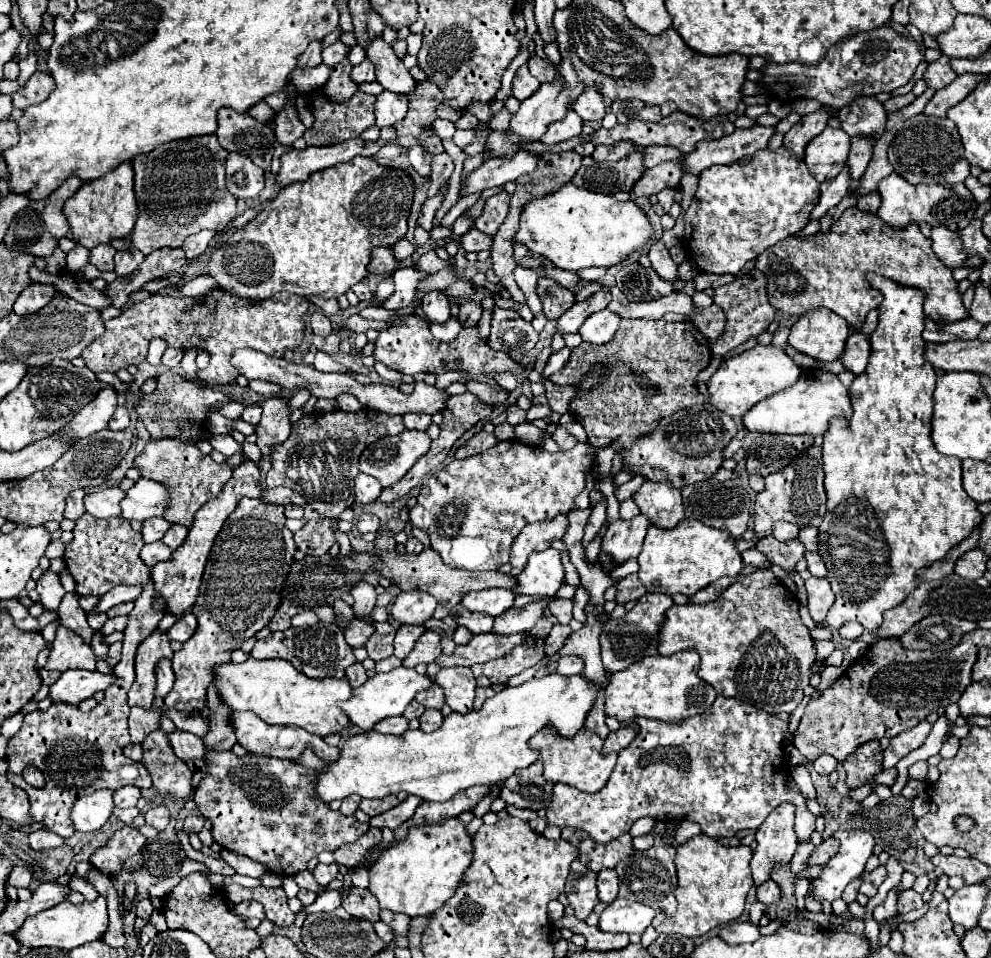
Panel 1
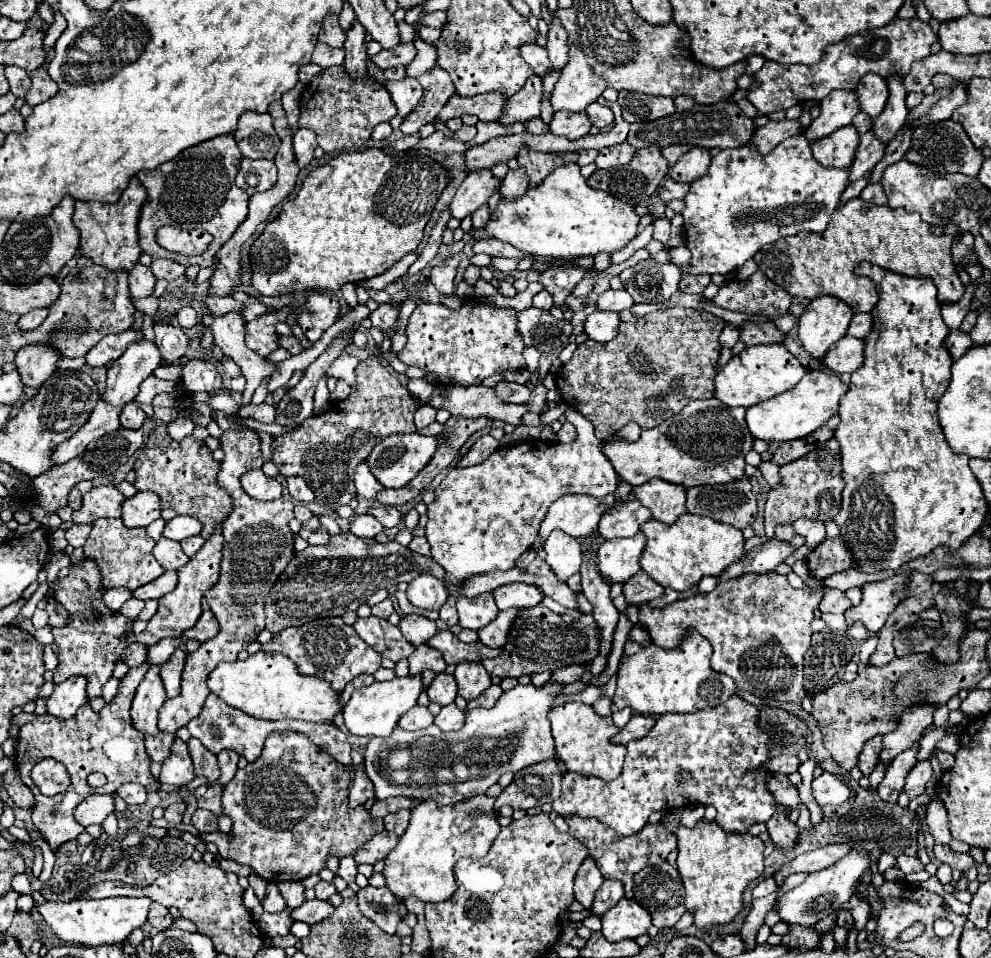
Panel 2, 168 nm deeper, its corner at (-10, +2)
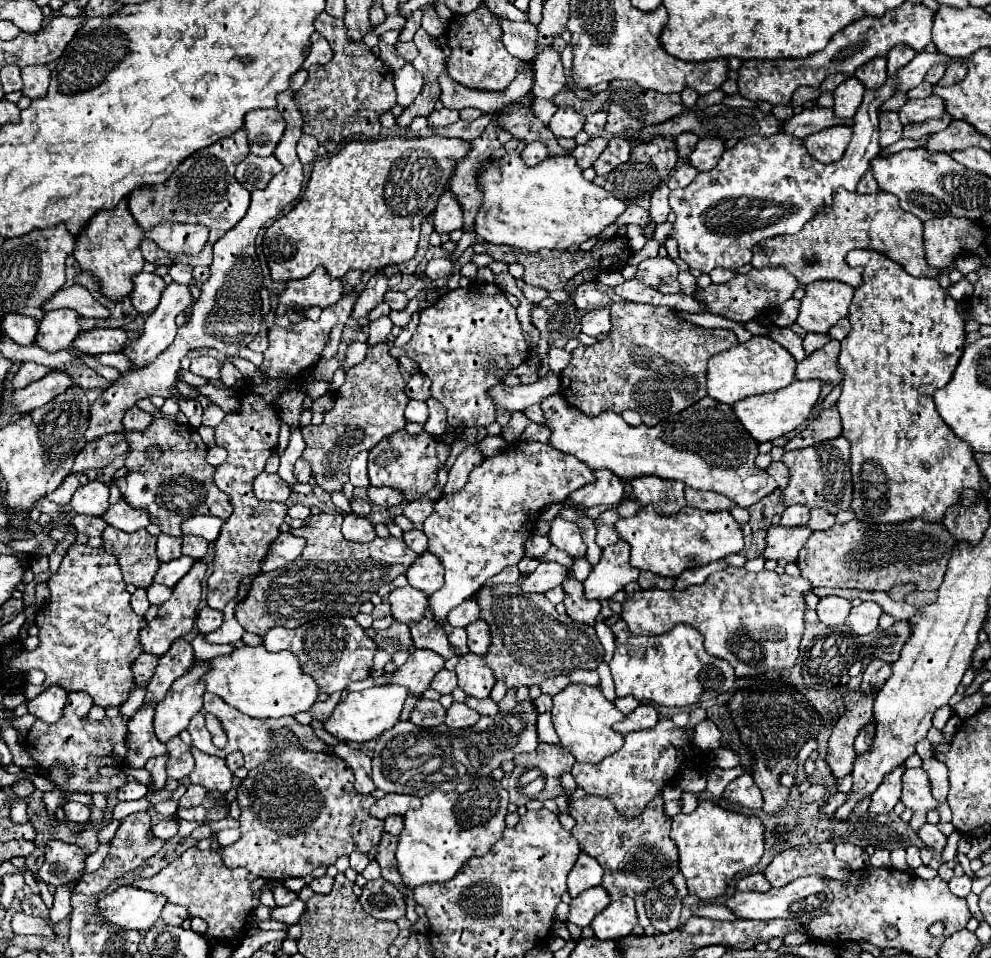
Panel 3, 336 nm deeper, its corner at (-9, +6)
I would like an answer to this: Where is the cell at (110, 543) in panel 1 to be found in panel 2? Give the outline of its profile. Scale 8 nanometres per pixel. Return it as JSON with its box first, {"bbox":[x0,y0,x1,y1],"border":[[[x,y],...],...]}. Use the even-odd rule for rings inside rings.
{"bbox":[83,519,165,591],"border":[[[97,519],[93,523],[93,531],[87,537],[87,543],[83,545],[85,557],[95,559],[103,569],[103,585],[109,589],[125,587],[129,591],[135,591],[137,587],[163,575],[165,569],[153,559],[153,547],[155,541],[145,533],[145,529],[127,529],[123,527],[121,519]]]}

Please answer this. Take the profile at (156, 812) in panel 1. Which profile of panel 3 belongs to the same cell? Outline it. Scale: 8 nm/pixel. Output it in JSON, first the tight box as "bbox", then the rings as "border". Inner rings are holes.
{"bbox":[178,785,206,807],"border":[[[188,785],[186,793],[180,797],[178,807],[192,807],[192,805],[202,805],[206,797],[206,789],[200,785]]]}

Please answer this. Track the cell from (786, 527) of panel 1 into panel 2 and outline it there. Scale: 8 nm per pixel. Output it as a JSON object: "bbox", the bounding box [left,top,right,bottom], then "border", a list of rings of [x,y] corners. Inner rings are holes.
{"bbox":[793,519,825,549],"border":[[[797,519],[797,521],[793,523],[793,527],[795,527],[795,531],[797,531],[799,535],[805,537],[805,545],[807,545],[809,549],[815,549],[815,547],[823,541],[823,537],[825,537],[825,525],[823,525],[821,521]]]}

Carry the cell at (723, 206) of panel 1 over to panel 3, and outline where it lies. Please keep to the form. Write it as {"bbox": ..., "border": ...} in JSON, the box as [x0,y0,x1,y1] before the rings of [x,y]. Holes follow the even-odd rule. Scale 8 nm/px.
{"bbox":[670,51,968,273],"border":[[[940,51],[918,53],[906,67],[902,67],[902,71],[898,71],[896,79],[888,79],[886,85],[876,91],[866,91],[864,101],[854,115],[852,141],[840,161],[828,165],[818,163],[818,159],[806,151],[804,141],[786,133],[770,135],[766,139],[740,139],[736,147],[726,149],[712,171],[700,173],[686,189],[670,193],[670,207],[676,211],[670,235],[678,241],[680,257],[690,269],[698,269],[700,273],[710,273],[716,267],[740,269],[750,263],[750,249],[760,241],[798,233],[814,215],[832,205],[832,195],[838,189],[856,191],[860,177],[870,169],[870,159],[880,153],[878,107],[894,91],[906,93],[920,85],[932,65],[950,65],[954,61],[968,65],[968,59],[954,59]]]}

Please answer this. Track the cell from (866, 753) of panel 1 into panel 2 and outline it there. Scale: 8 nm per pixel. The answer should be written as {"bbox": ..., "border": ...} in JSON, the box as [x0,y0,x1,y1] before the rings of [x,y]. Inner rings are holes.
{"bbox":[859,735,881,777],"border":[[[875,735],[875,737],[871,737],[867,743],[865,743],[865,747],[863,747],[863,751],[859,753],[859,769],[861,769],[861,773],[865,775],[865,777],[869,777],[871,775],[871,771],[875,769],[875,759],[879,759],[877,755],[879,755],[879,747],[881,747],[881,735]]]}

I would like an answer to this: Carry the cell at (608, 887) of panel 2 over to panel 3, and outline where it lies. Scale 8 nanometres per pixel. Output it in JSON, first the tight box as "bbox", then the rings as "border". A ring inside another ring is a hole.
{"bbox":[568,885,610,927],"border":[[[602,885],[586,889],[570,903],[570,915],[568,923],[574,923],[578,927],[586,927],[592,923],[592,919],[610,903],[610,897],[606,895],[606,889]]]}

